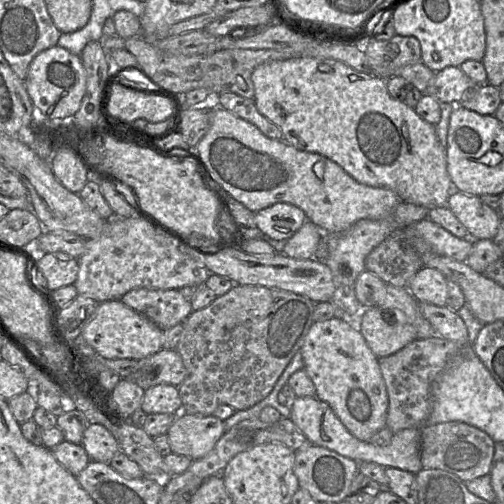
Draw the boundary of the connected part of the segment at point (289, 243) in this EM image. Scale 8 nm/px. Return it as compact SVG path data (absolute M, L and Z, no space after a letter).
M311 221L286 241L282 254L294 259L313 259L322 239L322 231Z

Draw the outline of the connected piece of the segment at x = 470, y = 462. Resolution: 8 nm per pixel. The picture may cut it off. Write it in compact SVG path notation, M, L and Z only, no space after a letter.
M461 421L421 427L421 463L426 469L441 469L466 482L489 474L494 464L493 439L484 431Z

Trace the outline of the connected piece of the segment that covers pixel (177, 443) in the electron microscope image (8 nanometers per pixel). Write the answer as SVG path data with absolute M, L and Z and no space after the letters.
M180 413L167 432L171 451L192 461L207 455L226 432L224 422L215 416Z

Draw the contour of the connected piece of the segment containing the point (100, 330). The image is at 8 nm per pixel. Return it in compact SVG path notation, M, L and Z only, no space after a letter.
M120 299L98 304L96 311L82 330L84 340L97 355L106 359L141 360L162 349L163 330L147 317L121 302Z

